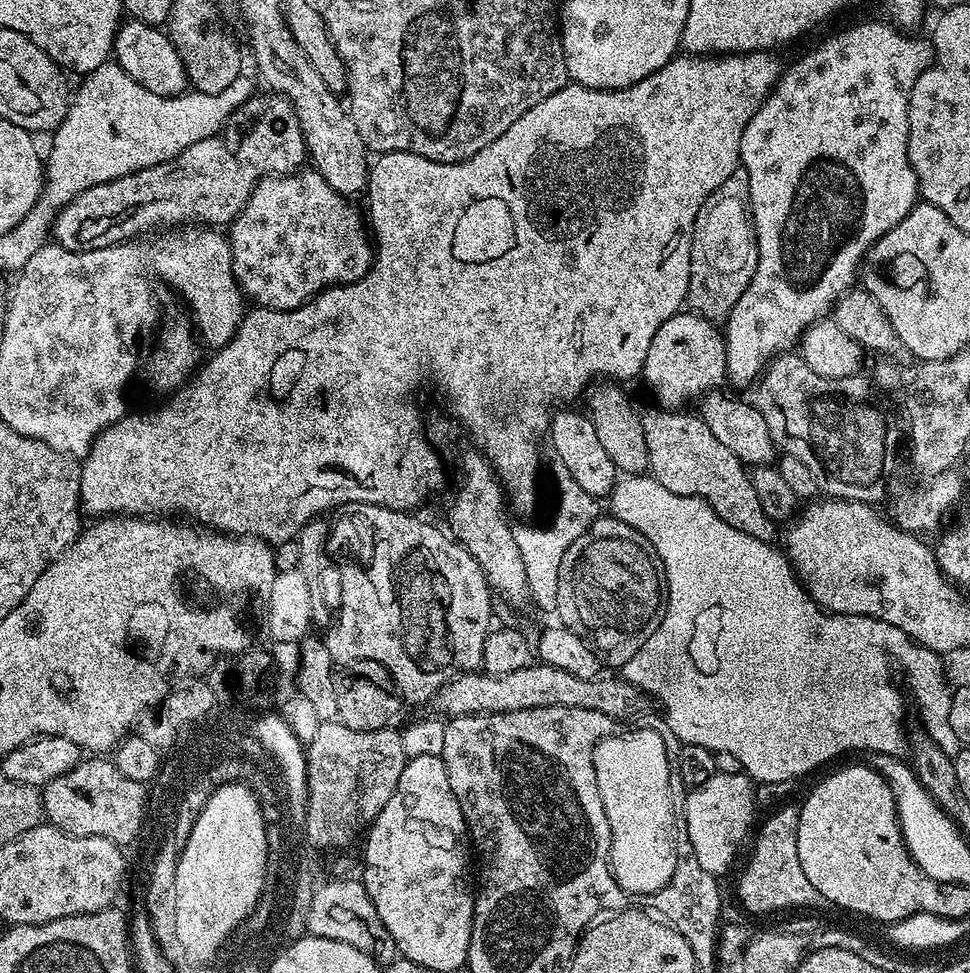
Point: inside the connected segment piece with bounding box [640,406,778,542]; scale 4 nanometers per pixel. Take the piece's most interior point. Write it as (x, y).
(683, 454)

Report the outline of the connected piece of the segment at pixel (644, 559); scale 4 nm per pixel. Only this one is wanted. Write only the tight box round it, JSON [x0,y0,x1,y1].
[555,514,668,669]

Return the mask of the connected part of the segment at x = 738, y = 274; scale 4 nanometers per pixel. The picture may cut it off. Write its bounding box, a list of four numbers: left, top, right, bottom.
[686,166,758,326]

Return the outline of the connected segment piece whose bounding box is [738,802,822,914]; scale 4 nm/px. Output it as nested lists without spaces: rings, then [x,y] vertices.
[[[792,802],[777,807],[772,816],[755,833],[752,844],[752,857],[740,876],[739,903],[745,913],[776,912],[779,908],[804,908],[807,904],[821,903],[821,896],[814,886],[810,886],[810,878],[802,874],[802,866],[798,862],[798,818],[800,809]]]

